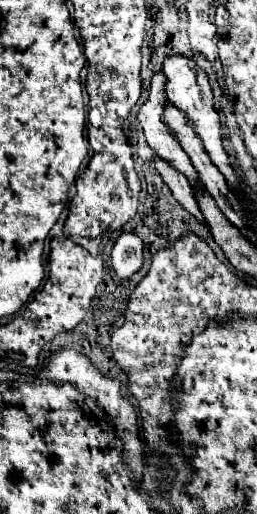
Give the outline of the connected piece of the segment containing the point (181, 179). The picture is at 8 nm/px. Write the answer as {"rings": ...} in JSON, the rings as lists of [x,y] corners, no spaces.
{"rings":[[[153,153],[153,161],[155,161],[155,167],[157,167],[159,175],[161,175],[163,181],[167,183],[167,187],[173,191],[175,199],[177,199],[191,215],[195,215],[201,223],[205,223],[203,217],[201,217],[199,205],[197,205],[197,201],[195,201],[195,195],[193,195],[193,189],[191,189],[191,183],[187,181],[187,177],[185,177],[183,173],[179,173],[177,169],[171,169],[171,165],[169,165],[167,161],[163,161],[161,157],[157,157],[155,153]]]}

